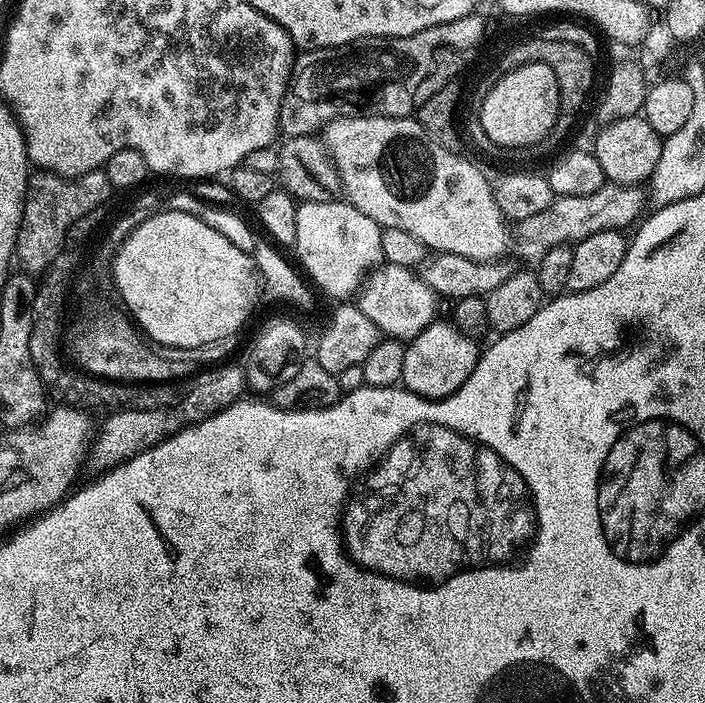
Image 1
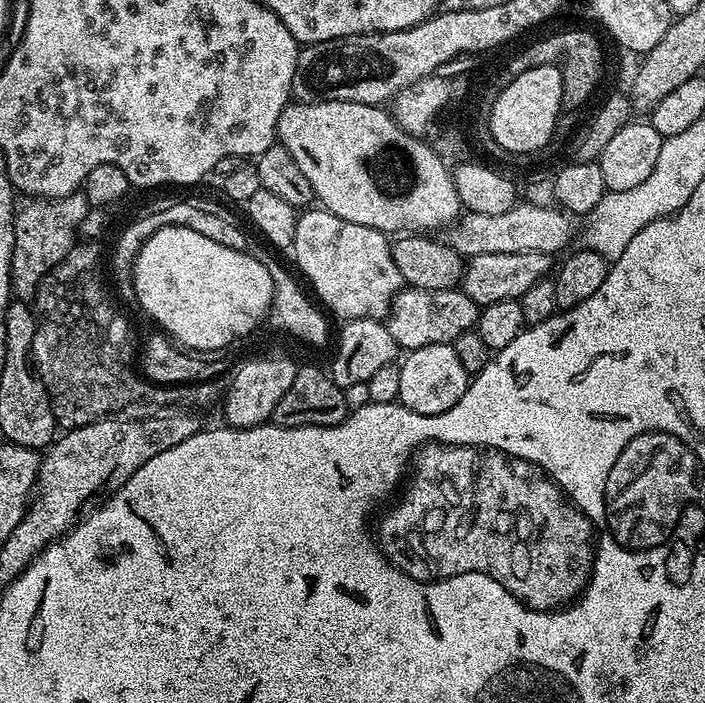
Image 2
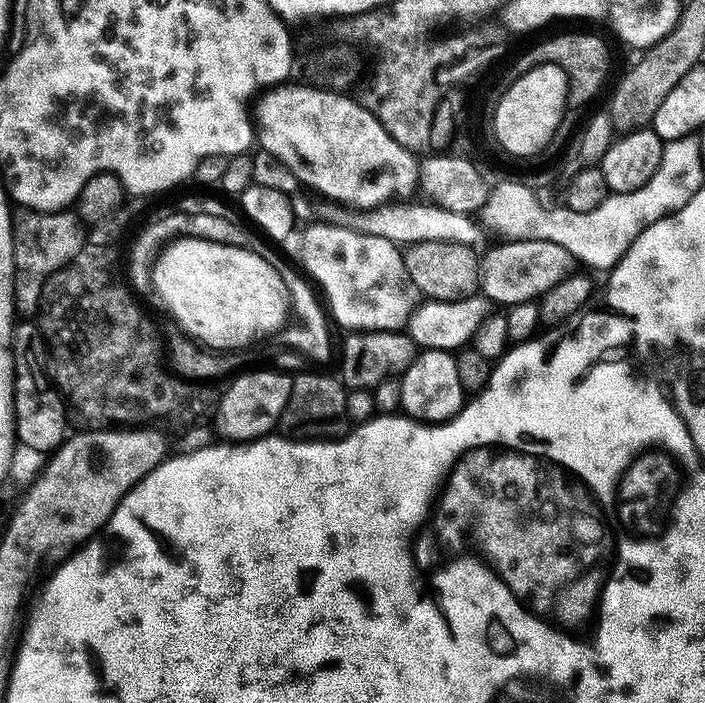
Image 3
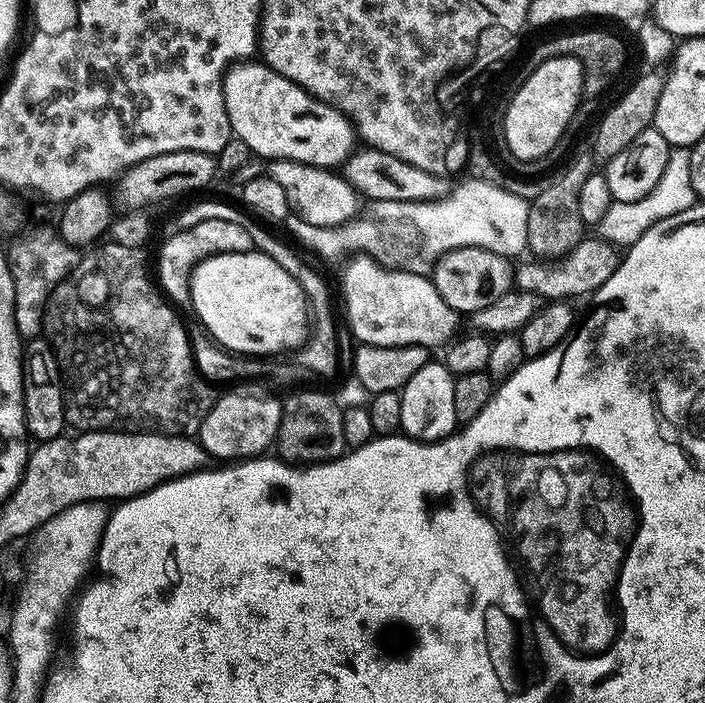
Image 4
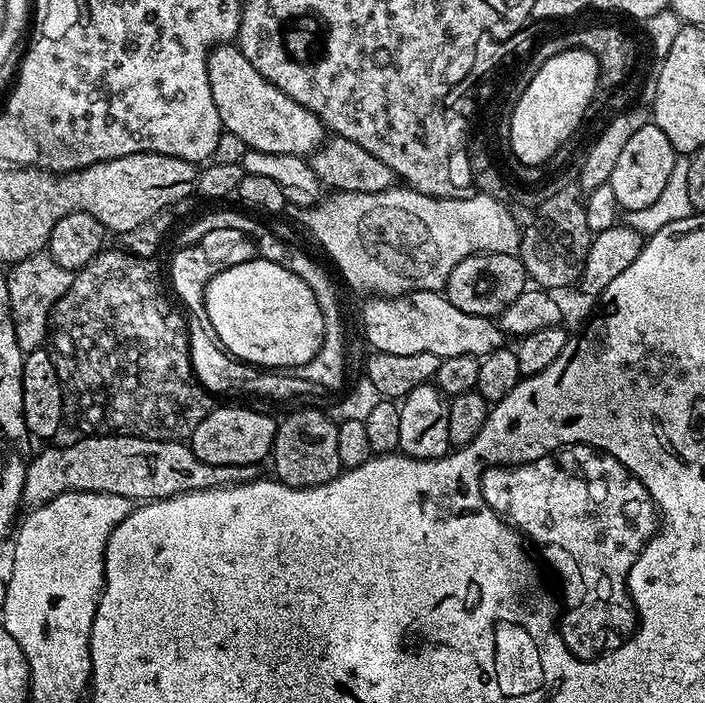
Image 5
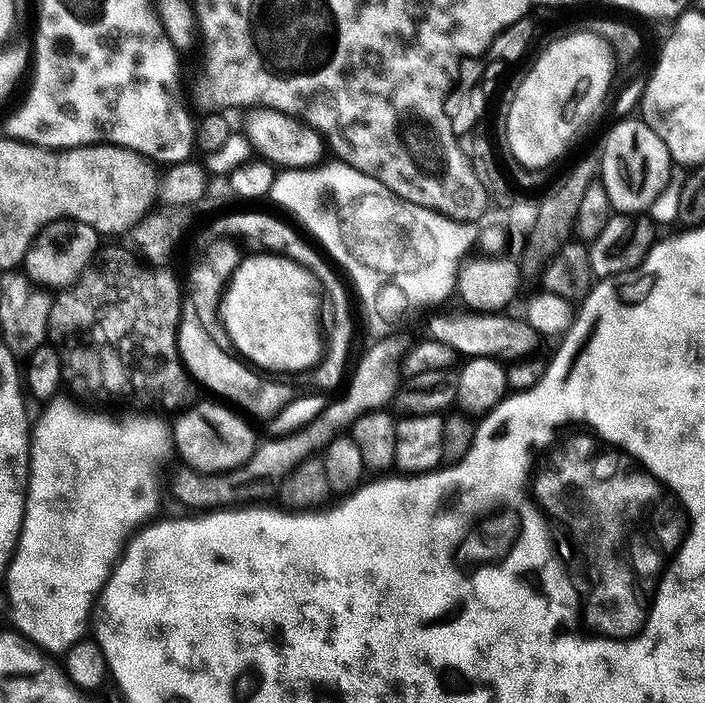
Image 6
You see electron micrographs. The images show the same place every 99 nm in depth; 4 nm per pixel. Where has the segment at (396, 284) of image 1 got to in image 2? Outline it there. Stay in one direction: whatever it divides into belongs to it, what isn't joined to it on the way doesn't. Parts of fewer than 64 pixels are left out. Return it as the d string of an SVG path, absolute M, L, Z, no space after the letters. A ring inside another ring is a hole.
M405 287L392 300L392 308L387 314L386 323L390 334L394 334L397 349L411 350L431 344L452 344L463 332L475 329L478 317L480 317L480 308L459 287L443 288L442 290Z

